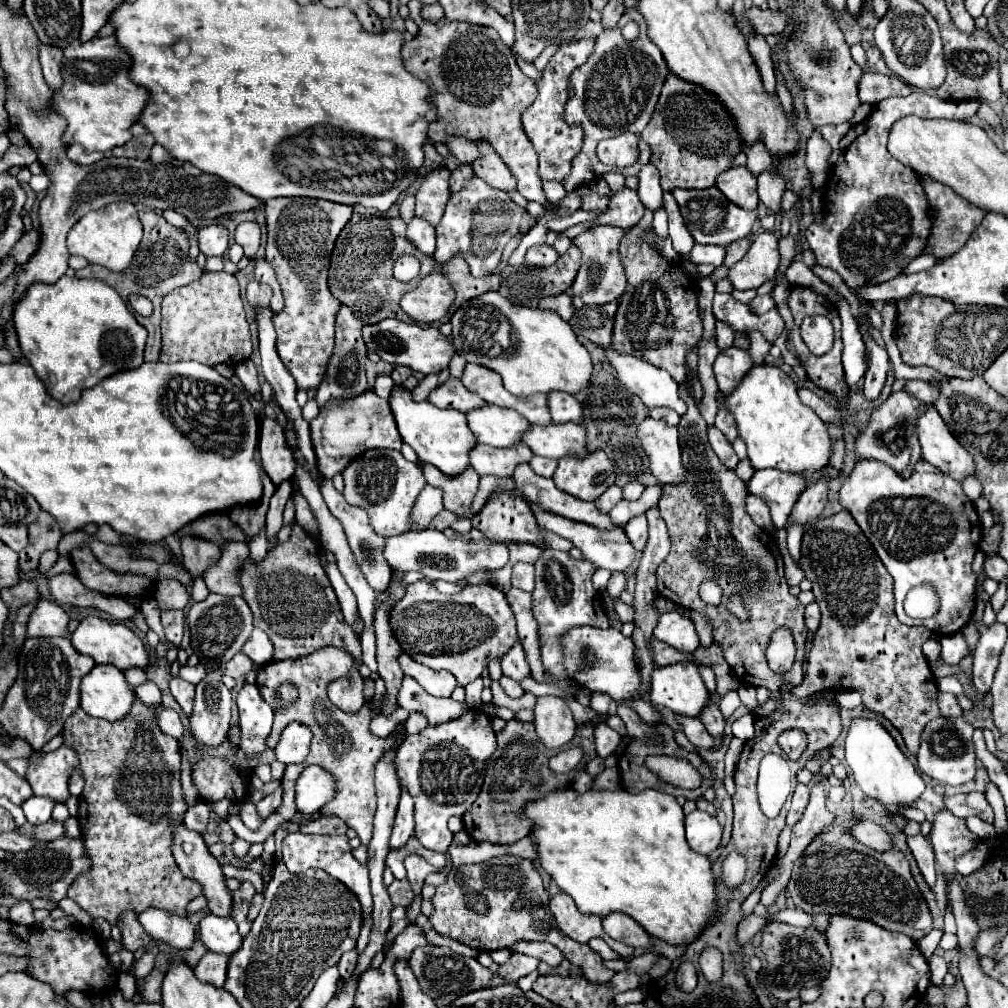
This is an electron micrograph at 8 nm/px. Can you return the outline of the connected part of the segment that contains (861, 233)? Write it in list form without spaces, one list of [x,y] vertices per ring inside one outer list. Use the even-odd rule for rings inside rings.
[[[913,91],[909,97],[891,97],[885,101],[879,101],[873,105],[871,115],[861,121],[859,125],[853,125],[849,133],[841,139],[841,153],[839,161],[831,171],[831,183],[835,187],[835,193],[831,193],[827,215],[823,223],[813,223],[805,237],[817,257],[817,263],[821,267],[829,267],[837,271],[847,287],[851,291],[857,291],[865,285],[879,285],[881,281],[889,281],[897,277],[911,259],[919,257],[925,249],[927,237],[931,233],[931,219],[929,219],[929,203],[925,197],[925,191],[921,187],[919,175],[899,163],[891,153],[887,151],[887,137],[893,127],[893,123],[905,115],[917,115],[923,119],[957,119],[967,121],[971,119],[979,109],[979,101],[941,101],[933,95],[927,95],[923,91]]]

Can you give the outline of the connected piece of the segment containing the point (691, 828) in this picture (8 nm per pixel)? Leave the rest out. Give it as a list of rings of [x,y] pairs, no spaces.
[[[693,811],[685,817],[685,829],[687,829],[687,841],[693,851],[709,855],[721,845],[721,825],[719,821],[705,813],[705,811]]]

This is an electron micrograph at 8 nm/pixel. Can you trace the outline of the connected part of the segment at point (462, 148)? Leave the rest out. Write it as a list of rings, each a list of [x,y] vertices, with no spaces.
[[[451,137],[447,147],[461,163],[467,163],[467,165],[473,165],[473,161],[477,161],[477,157],[481,157],[477,145],[473,145],[471,141],[467,141],[463,137]]]

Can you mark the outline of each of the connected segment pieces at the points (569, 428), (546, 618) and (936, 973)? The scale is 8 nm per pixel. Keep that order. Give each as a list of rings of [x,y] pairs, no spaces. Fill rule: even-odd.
[[[551,423],[551,425],[531,425],[523,437],[525,445],[535,455],[561,459],[561,457],[587,457],[587,435],[583,425],[573,423]]]
[[[543,549],[539,561],[535,563],[535,589],[533,589],[533,615],[539,623],[541,633],[541,663],[545,665],[545,675],[551,681],[567,681],[569,673],[565,673],[563,653],[561,653],[561,637],[581,625],[593,625],[607,629],[609,621],[605,609],[601,607],[601,597],[591,585],[591,577],[597,571],[597,565],[589,565],[589,561],[575,561],[569,553]]]
[[[933,955],[933,957],[929,959],[929,969],[931,969],[931,983],[933,983],[933,985],[939,985],[939,983],[943,981],[945,973],[949,971],[945,959],[943,959],[943,957],[937,957],[937,955]]]

